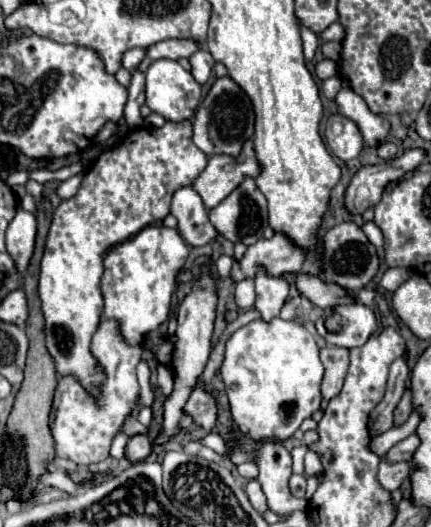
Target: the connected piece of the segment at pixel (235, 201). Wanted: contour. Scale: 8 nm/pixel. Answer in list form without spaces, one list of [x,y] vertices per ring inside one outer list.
[[[244,176],[244,182],[216,208],[210,210],[210,222],[230,242],[242,242],[246,246],[258,242],[262,238],[264,228],[268,226],[268,208],[266,208],[266,198],[258,190],[256,182],[250,176]]]

